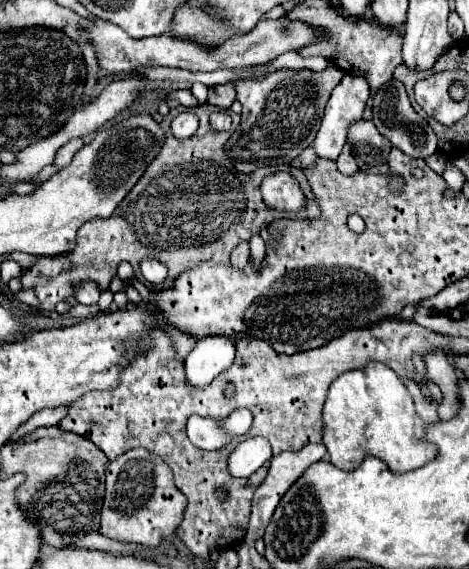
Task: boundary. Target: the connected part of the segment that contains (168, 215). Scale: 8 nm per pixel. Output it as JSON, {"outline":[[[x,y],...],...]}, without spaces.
{"outline":[[[183,106],[173,108],[163,118],[161,126],[165,130],[167,142],[165,142],[161,154],[151,162],[151,166],[147,168],[143,178],[123,198],[123,202],[115,208],[115,212],[105,220],[97,218],[97,220],[91,220],[85,226],[81,226],[79,232],[77,232],[77,240],[75,240],[73,250],[69,250],[65,254],[59,254],[59,256],[37,256],[37,262],[31,268],[23,270],[23,274],[19,276],[19,282],[23,284],[23,290],[33,290],[45,312],[53,312],[55,304],[59,300],[73,298],[73,290],[81,282],[87,282],[87,280],[95,282],[99,286],[99,290],[105,292],[109,288],[111,278],[117,274],[117,266],[121,262],[129,262],[135,270],[137,280],[147,284],[147,280],[141,276],[139,262],[143,258],[159,260],[169,270],[169,276],[167,276],[167,280],[161,288],[169,288],[181,272],[191,270],[199,262],[229,264],[229,254],[241,242],[249,242],[251,236],[259,234],[259,230],[263,226],[269,226],[273,220],[287,218],[287,214],[277,214],[275,210],[265,206],[265,202],[261,200],[261,192],[259,192],[261,178],[259,176],[255,178],[255,174],[241,174],[239,170],[233,170],[233,166],[229,166],[229,158],[223,152],[223,144],[227,142],[231,130],[229,132],[215,132],[211,128],[211,124],[209,124],[209,106],[205,106],[201,110],[197,110],[197,108],[191,110],[199,116],[199,122],[201,122],[199,130],[193,138],[179,140],[179,138],[173,136],[171,120],[183,110],[191,110],[191,108],[183,108]]]}

